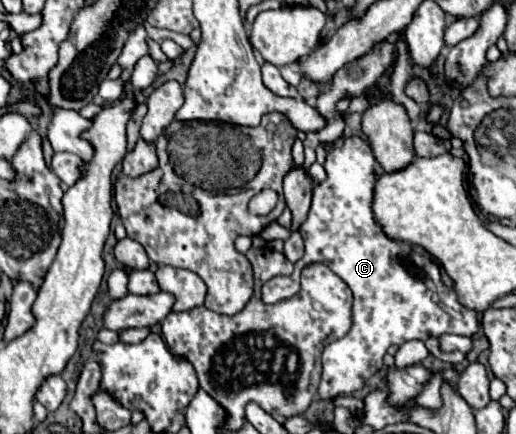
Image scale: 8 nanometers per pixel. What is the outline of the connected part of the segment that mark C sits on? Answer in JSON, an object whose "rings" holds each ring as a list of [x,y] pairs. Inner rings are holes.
{"rings":[[[358,136],[346,138],[340,148],[328,154],[324,170],[328,178],[320,186],[314,186],[312,208],[298,230],[304,238],[306,252],[302,260],[296,262],[294,274],[300,274],[300,268],[310,262],[322,262],[330,266],[330,270],[338,274],[354,294],[350,332],[328,344],[322,352],[324,370],[318,396],[322,400],[330,400],[340,394],[360,390],[364,380],[384,366],[382,358],[390,344],[400,346],[408,340],[426,342],[430,336],[438,338],[442,334],[472,336],[478,332],[478,314],[456,300],[454,288],[442,284],[440,268],[436,268],[432,260],[424,260],[414,254],[410,244],[390,240],[374,222],[370,204],[378,176],[374,172],[374,154],[370,144]],[[430,280],[434,282],[440,300],[460,312],[460,318],[448,316],[432,302],[432,294],[426,284]]]}

